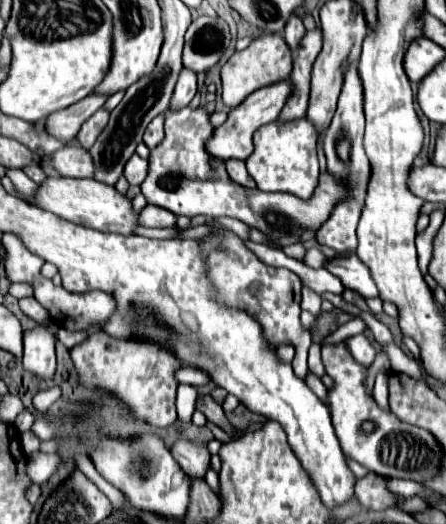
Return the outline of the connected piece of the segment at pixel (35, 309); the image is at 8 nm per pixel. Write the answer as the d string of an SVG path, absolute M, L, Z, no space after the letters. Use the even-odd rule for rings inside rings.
M35 297L19 299L19 307L21 307L21 311L23 311L27 317L31 317L31 319L37 321L37 323L45 323L45 321L49 321L49 313L47 313L47 309L43 309L43 307L37 303Z

